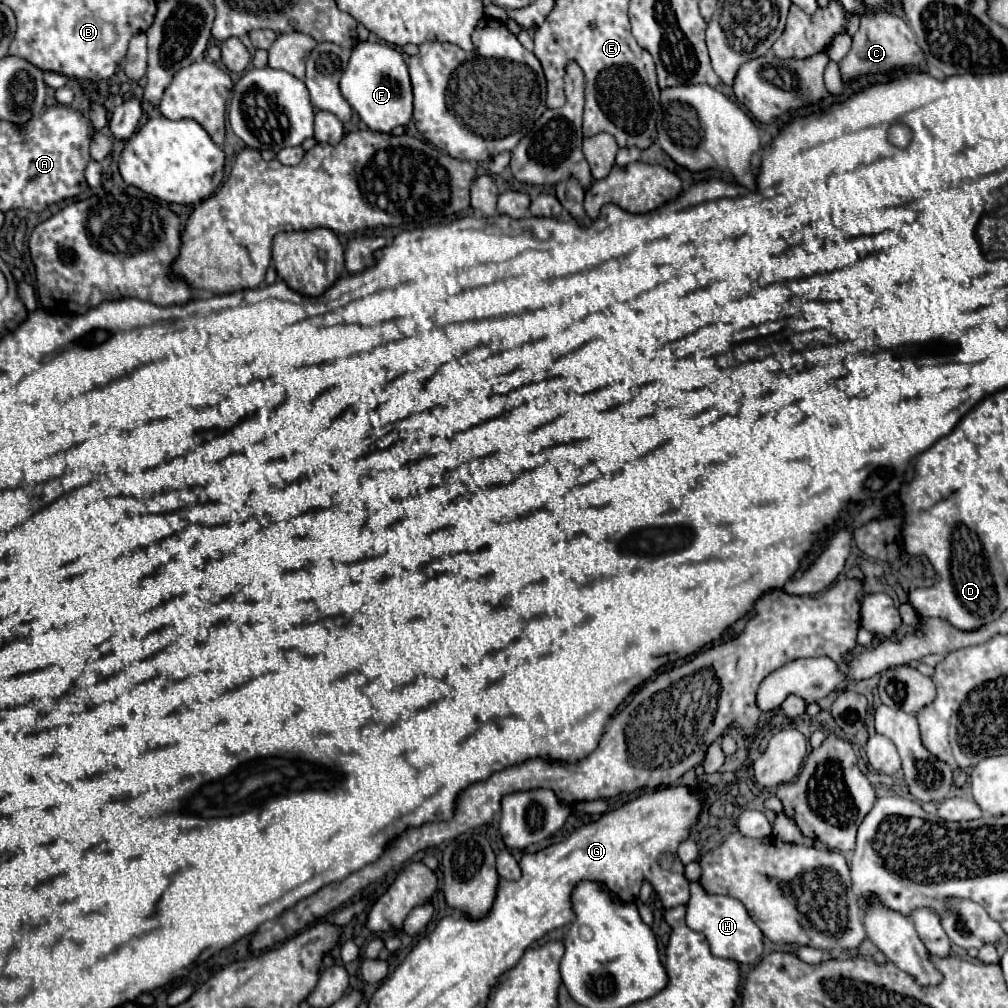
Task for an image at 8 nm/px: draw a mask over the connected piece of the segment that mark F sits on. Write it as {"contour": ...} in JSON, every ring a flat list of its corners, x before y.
{"contour":[[360,42,354,46,346,72,340,80,342,96,360,114,364,124,376,132,390,132,394,126,408,124,413,114,413,93,404,56,382,42]]}

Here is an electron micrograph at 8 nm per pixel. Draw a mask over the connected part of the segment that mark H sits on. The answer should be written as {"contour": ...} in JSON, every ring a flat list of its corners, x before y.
{"contour":[[698,882,690,884,690,902,686,912,686,924,692,930,704,932,710,944,710,952,716,958,734,960,738,964,754,964,762,956,762,932,748,916,746,908,740,904,740,900,730,896,714,896,706,894,704,888]]}

